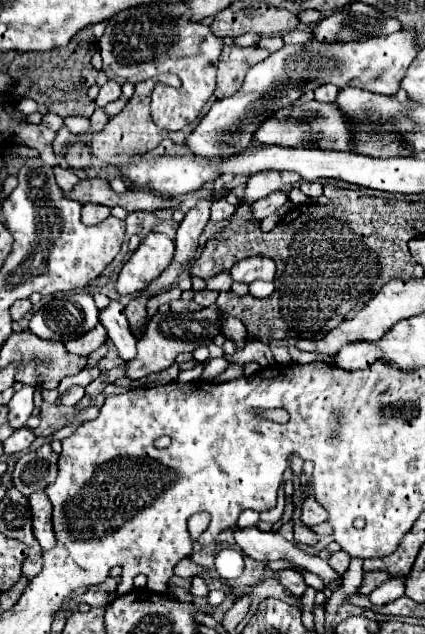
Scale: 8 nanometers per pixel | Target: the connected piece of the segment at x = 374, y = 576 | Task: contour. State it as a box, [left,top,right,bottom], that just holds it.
[359,572,405,594]

